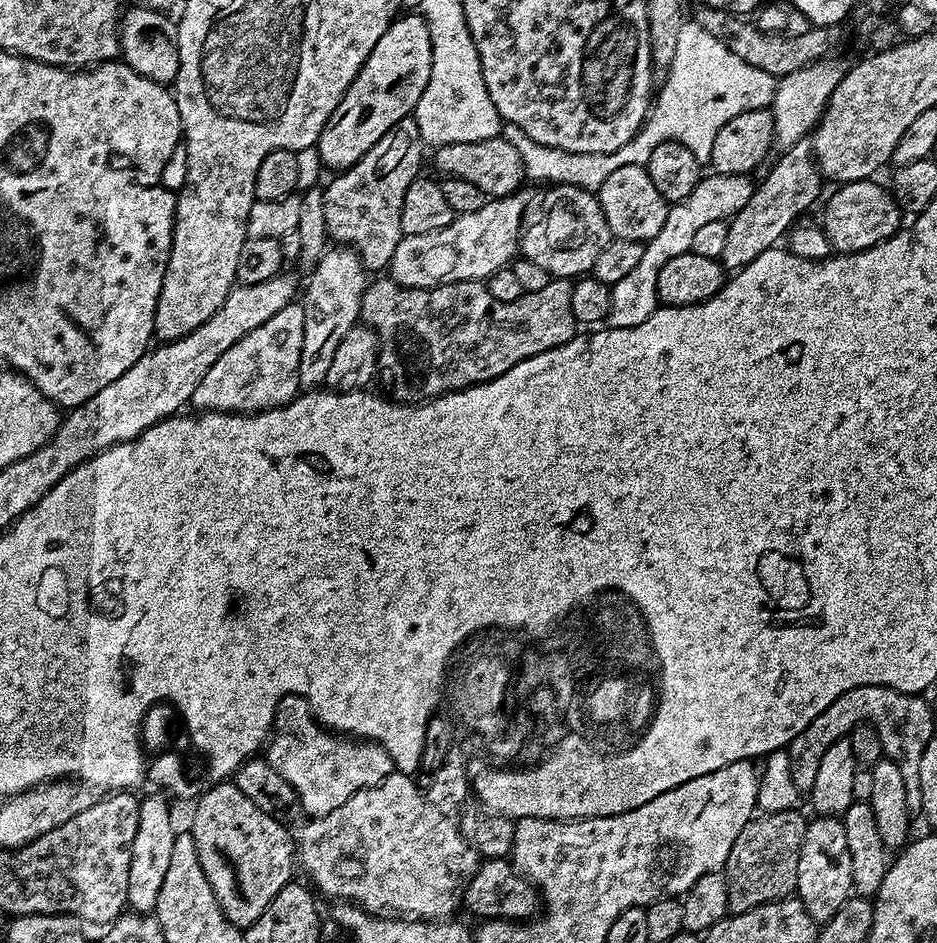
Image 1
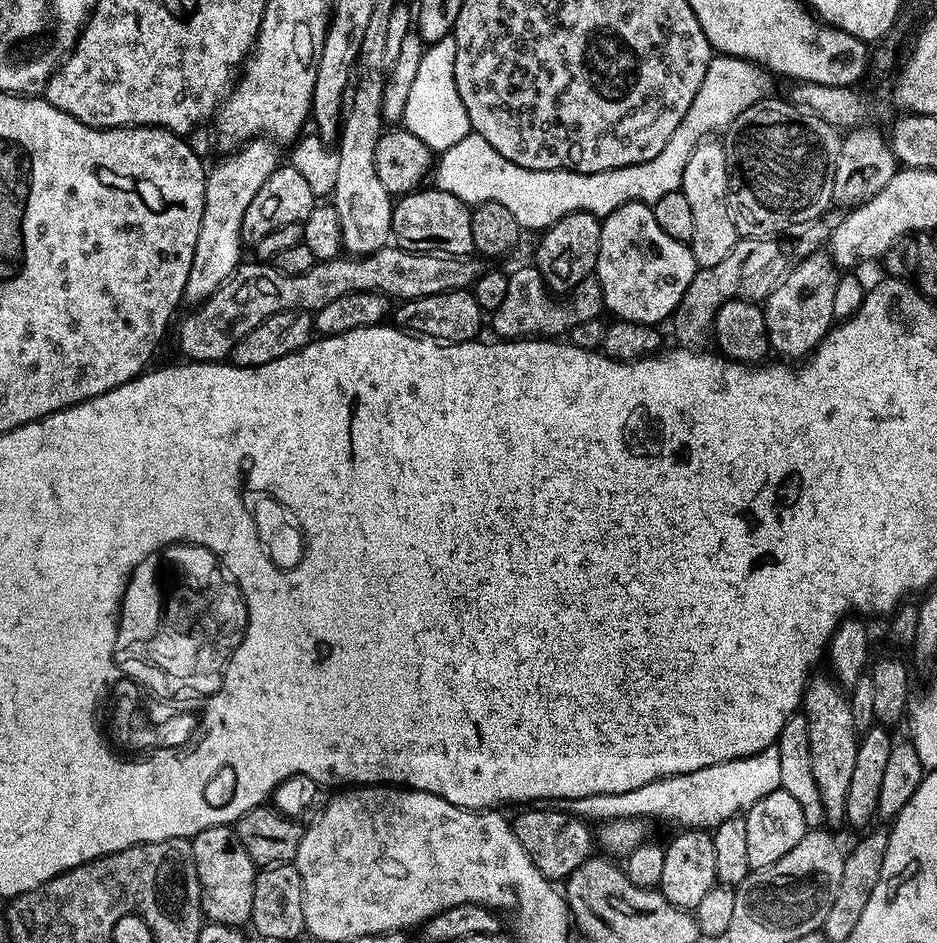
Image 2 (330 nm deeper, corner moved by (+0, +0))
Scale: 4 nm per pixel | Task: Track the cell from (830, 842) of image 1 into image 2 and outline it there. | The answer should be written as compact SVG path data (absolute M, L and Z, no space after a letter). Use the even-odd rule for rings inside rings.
M816 674L809 679L808 687L804 690L802 714L810 730L812 773L818 786L818 794L822 794L823 819L832 824L843 825L846 790L850 790L854 758L858 758L858 733L849 693L831 675L828 676Z

